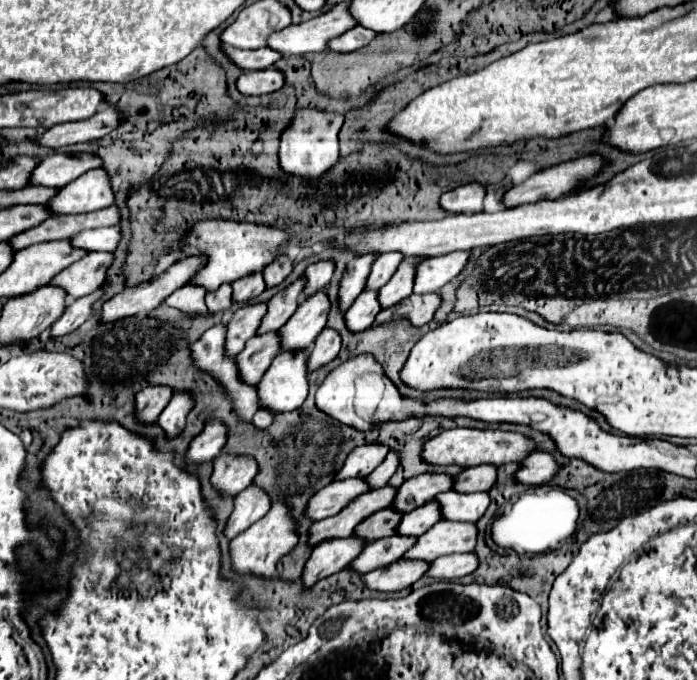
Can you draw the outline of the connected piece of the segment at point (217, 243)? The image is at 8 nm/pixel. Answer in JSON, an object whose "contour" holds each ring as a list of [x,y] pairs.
{"contour":[[[209,220],[209,222],[199,222],[199,226],[193,228],[193,234],[185,238],[187,246],[177,254],[177,260],[189,254],[207,254],[209,256],[207,266],[199,270],[191,282],[205,286],[207,290],[215,290],[225,282],[233,282],[251,272],[263,270],[269,262],[273,262],[277,254],[281,254],[279,246],[285,244],[287,240],[289,236],[283,230],[273,230],[269,226],[241,224],[241,222],[229,222],[229,220]]]}

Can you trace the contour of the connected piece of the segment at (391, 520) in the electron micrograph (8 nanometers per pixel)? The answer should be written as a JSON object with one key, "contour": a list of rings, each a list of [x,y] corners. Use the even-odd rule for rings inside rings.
{"contour":[[[393,506],[379,510],[377,514],[371,514],[369,518],[365,518],[365,522],[361,522],[361,526],[357,526],[357,536],[365,538],[367,542],[373,542],[377,538],[385,538],[385,536],[393,536],[397,534],[397,526],[401,522],[403,514],[397,512]]]}

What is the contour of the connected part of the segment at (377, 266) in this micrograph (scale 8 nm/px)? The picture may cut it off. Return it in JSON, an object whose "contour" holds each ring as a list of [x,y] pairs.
{"contour":[[[385,252],[385,254],[381,254],[381,256],[375,260],[373,268],[371,268],[367,288],[369,288],[369,290],[375,290],[375,288],[385,286],[385,284],[391,280],[391,276],[395,274],[395,270],[397,270],[397,266],[399,266],[399,262],[401,262],[403,258],[405,258],[405,256],[403,256],[401,252]]]}

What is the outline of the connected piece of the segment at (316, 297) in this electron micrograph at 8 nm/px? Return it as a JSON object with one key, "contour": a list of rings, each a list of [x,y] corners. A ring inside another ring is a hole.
{"contour":[[[325,288],[305,298],[305,302],[299,304],[297,312],[279,330],[283,348],[289,348],[289,350],[309,348],[317,338],[317,334],[325,328],[329,310],[331,310],[331,300],[327,298]]]}

